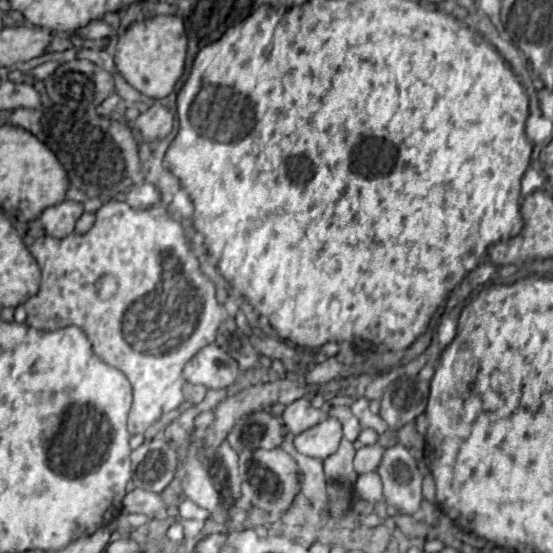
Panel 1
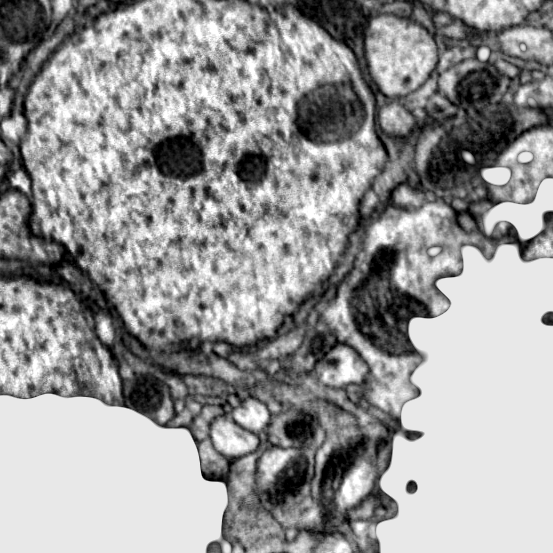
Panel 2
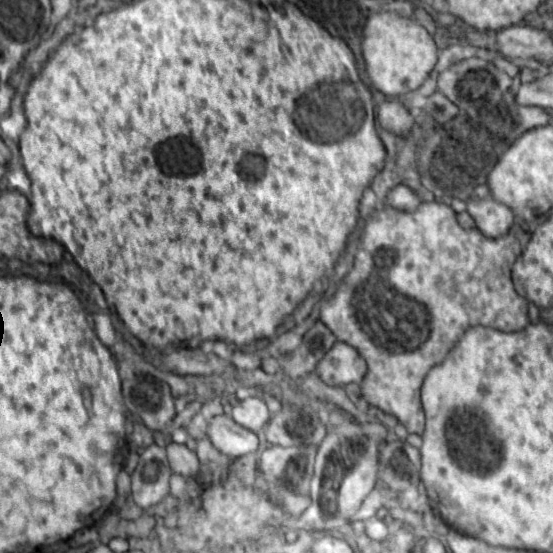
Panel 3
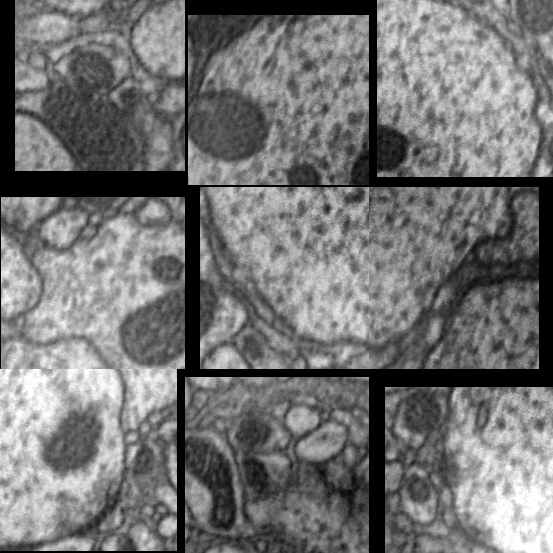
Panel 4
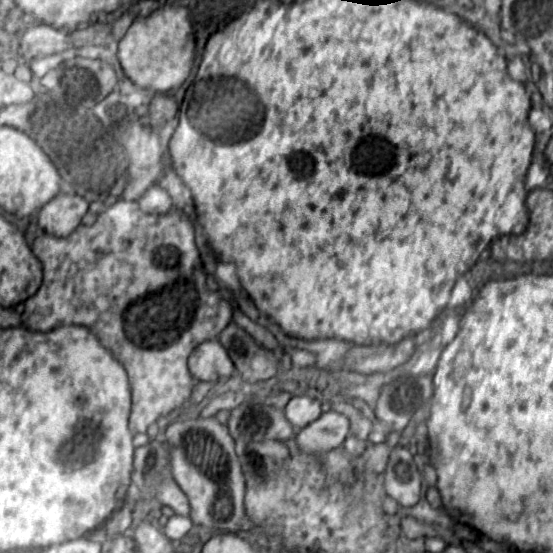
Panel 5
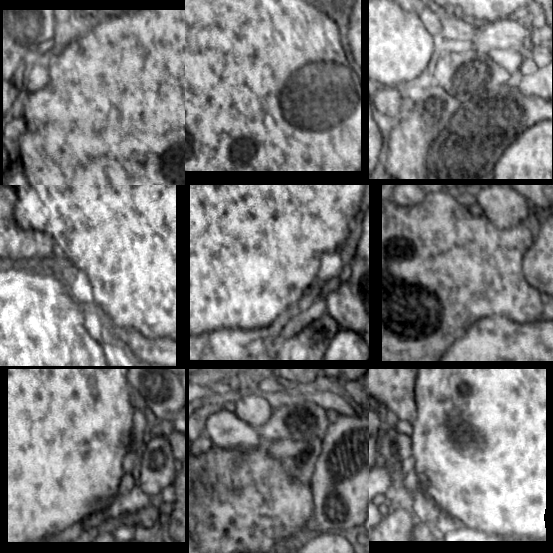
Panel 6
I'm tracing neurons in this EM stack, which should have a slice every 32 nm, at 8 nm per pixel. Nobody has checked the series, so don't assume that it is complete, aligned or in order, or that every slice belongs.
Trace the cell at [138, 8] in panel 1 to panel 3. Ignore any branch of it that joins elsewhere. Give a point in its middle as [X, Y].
[421, 17]

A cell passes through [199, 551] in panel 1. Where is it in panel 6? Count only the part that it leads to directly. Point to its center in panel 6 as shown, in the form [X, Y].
[327, 551]

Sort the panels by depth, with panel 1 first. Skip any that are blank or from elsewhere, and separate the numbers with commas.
1, 2, 3, 4, 5, 6

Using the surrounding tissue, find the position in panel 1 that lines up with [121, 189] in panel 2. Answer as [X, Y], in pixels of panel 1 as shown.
[431, 189]

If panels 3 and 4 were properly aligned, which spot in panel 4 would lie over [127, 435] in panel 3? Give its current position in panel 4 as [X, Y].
[441, 453]

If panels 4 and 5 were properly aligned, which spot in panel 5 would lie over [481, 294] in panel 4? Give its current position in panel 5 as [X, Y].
[495, 292]

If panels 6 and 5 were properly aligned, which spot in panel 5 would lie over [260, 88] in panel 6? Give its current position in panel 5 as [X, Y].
[284, 102]

